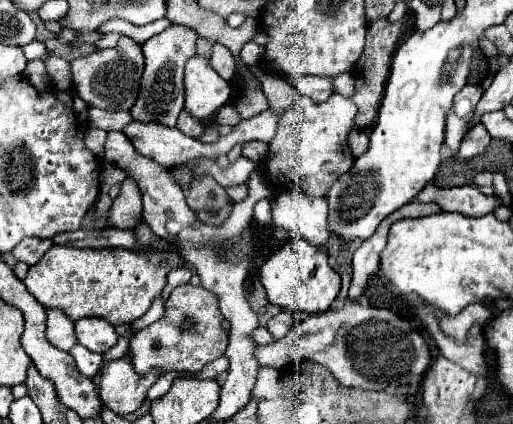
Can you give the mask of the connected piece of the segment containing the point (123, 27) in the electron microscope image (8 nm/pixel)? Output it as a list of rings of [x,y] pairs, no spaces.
[[[113,19],[113,21],[105,23],[105,27],[103,27],[103,29],[99,29],[99,31],[101,31],[101,33],[111,33],[111,31],[121,31],[123,35],[131,37],[133,41],[137,41],[137,43],[143,43],[143,41],[151,39],[153,35],[157,35],[157,33],[161,33],[161,31],[165,31],[165,29],[169,27],[169,25],[173,25],[173,21],[169,21],[169,19],[161,19],[161,21],[153,21],[153,23],[145,25],[145,27],[135,27],[135,25],[127,23],[127,21],[121,21],[121,19]]]

